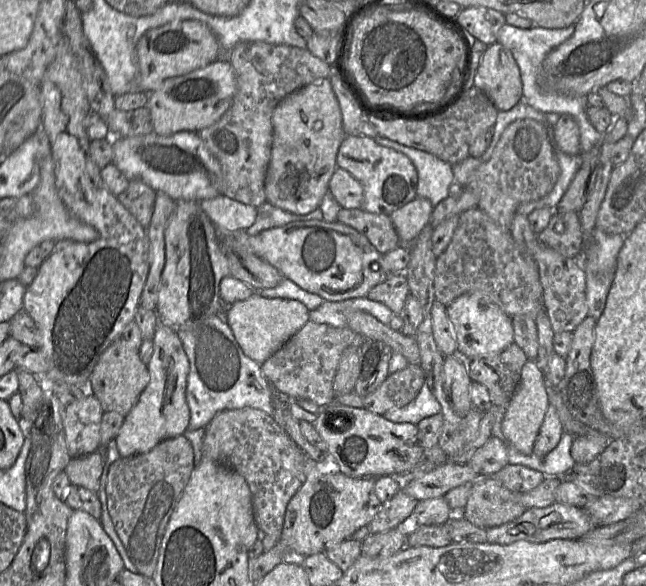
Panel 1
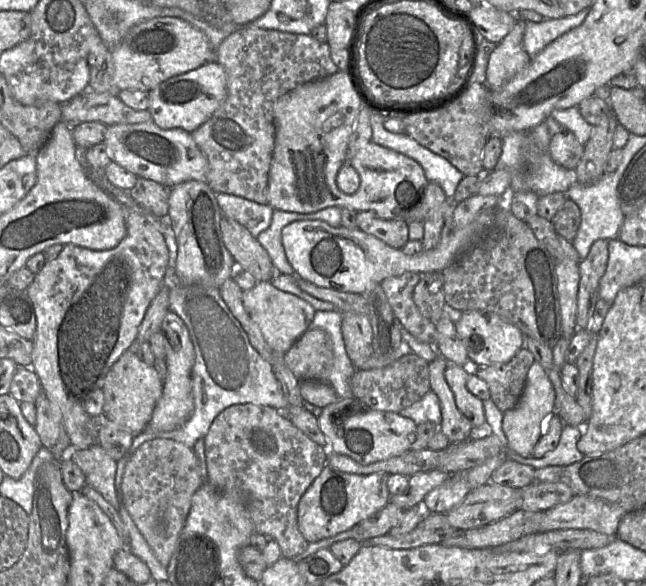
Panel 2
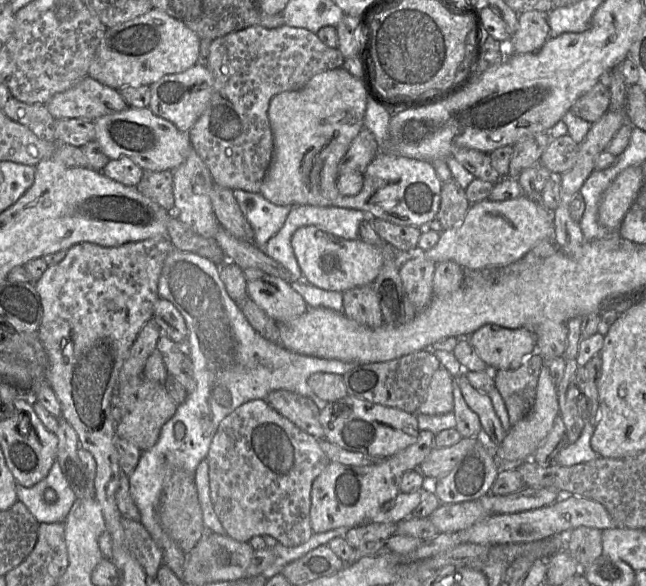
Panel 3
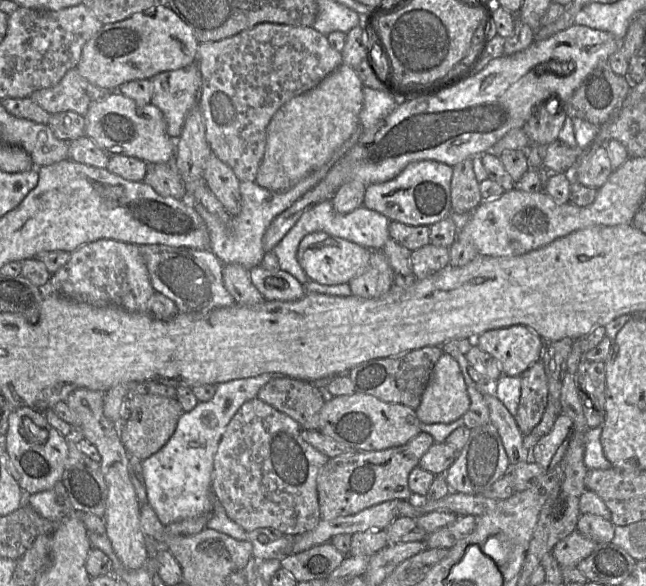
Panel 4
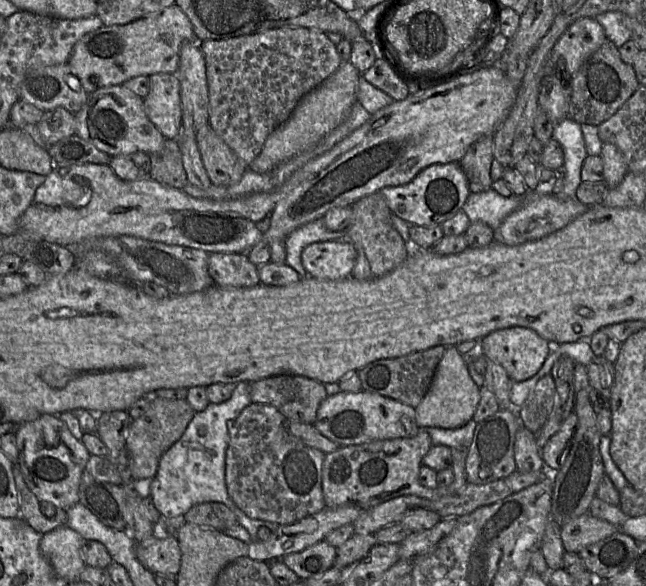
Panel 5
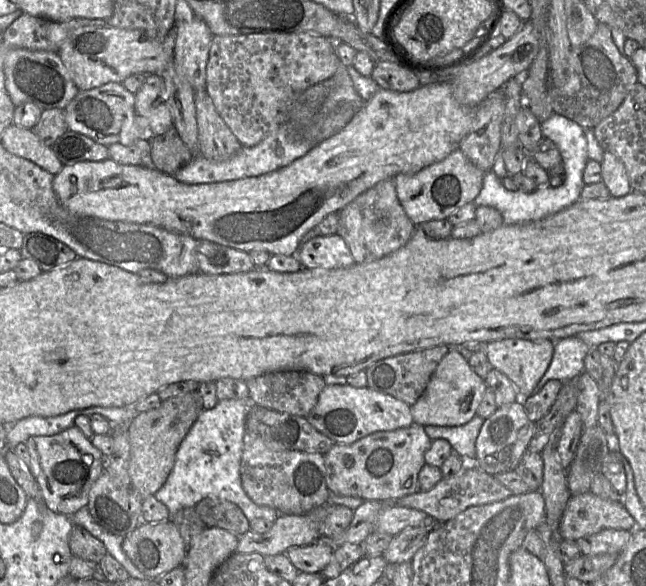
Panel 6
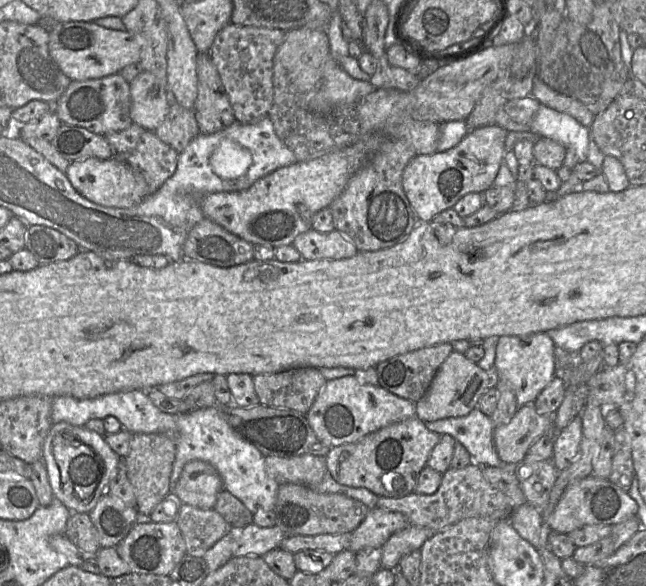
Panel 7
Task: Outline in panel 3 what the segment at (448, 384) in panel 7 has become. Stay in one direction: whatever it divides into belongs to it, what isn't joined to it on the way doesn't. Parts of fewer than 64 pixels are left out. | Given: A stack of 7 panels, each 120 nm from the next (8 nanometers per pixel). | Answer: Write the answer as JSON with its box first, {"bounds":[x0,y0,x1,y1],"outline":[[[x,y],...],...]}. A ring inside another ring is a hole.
{"bounds":[418,366,454,415],"outline":[[[440,366],[433,374],[424,402],[418,412],[426,415],[443,415],[453,412],[454,378],[450,372]]]}

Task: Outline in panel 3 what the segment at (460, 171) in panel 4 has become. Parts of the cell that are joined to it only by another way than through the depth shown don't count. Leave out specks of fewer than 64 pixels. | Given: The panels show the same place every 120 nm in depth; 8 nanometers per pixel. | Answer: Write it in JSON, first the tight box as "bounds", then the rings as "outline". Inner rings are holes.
{"bounds":[434,180,470,232],"outline":[[[455,180],[442,184],[440,206],[434,219],[439,223],[441,232],[459,225],[470,206],[465,189]]]}

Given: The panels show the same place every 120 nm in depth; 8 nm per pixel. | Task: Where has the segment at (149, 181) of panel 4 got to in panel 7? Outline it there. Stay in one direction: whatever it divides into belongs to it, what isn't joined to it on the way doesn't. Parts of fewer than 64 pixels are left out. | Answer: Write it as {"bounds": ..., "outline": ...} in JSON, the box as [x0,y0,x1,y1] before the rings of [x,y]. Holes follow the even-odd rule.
{"bounds":[154,102,200,154],"outline":[[[171,102],[162,124],[154,131],[157,137],[179,154],[200,133],[193,109]]]}

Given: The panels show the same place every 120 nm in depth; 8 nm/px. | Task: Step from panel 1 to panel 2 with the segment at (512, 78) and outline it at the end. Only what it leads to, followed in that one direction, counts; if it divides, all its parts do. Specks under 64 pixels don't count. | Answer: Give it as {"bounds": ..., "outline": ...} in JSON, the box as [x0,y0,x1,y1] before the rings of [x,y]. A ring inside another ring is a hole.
{"bounds":[485,21,531,91],"outline":[[[516,21],[509,33],[491,52],[485,79],[490,91],[500,89],[529,64],[531,58],[522,43],[525,24],[525,21]]]}

